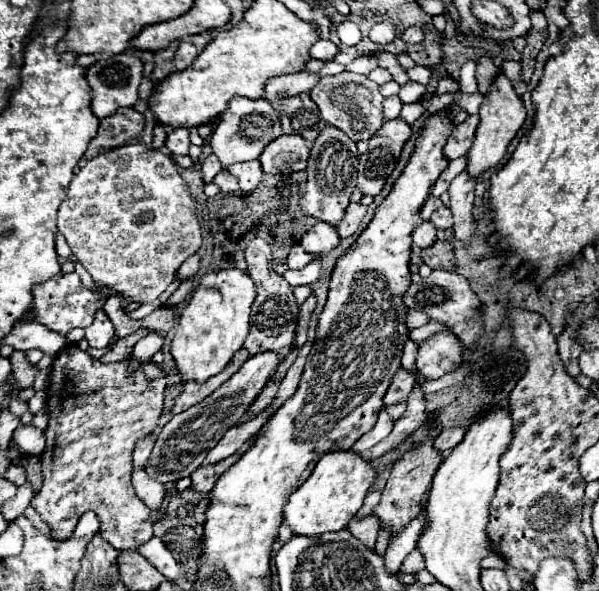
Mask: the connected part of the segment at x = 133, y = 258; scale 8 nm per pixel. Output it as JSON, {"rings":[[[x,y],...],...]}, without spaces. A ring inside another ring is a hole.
{"rings":[[[140,143],[122,145],[102,153],[90,159],[80,173],[74,175],[68,187],[68,197],[58,209],[58,231],[66,237],[72,253],[96,283],[118,291],[122,297],[128,297],[138,305],[152,303],[160,297],[174,281],[184,259],[196,253],[202,243],[196,207],[176,163],[170,155]]]}

